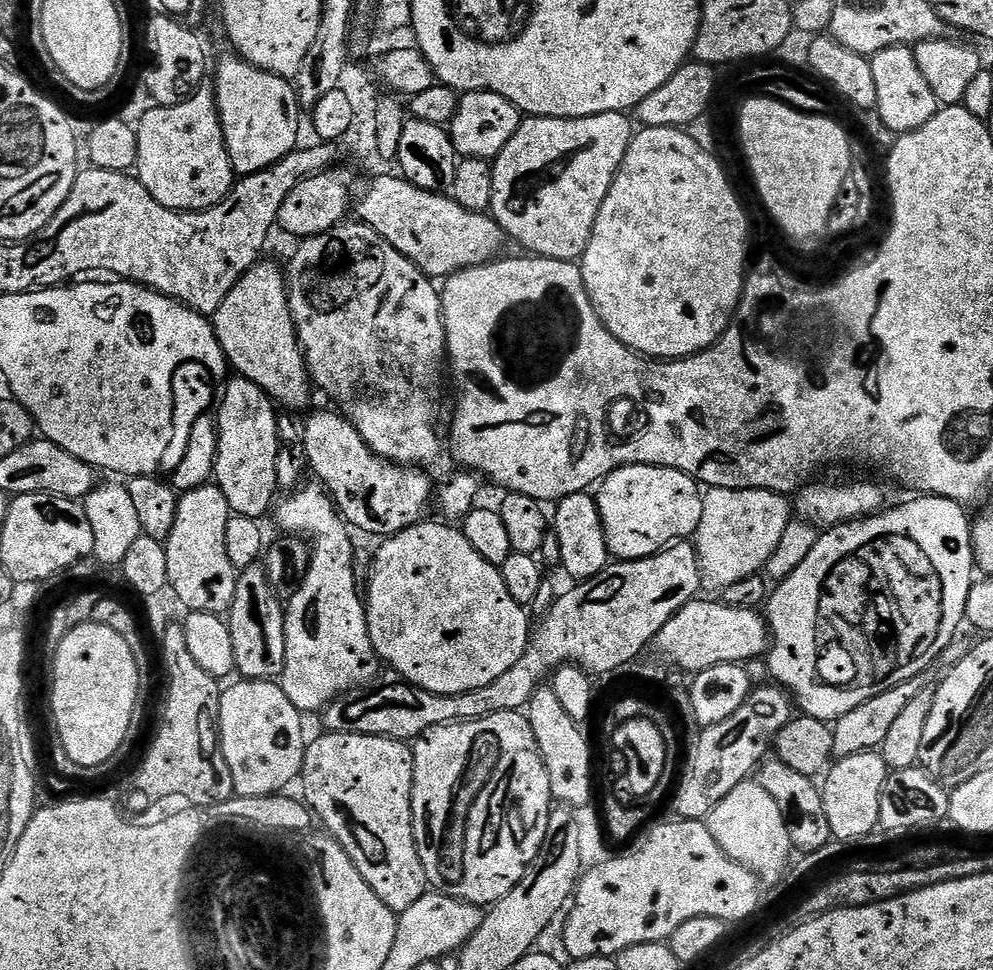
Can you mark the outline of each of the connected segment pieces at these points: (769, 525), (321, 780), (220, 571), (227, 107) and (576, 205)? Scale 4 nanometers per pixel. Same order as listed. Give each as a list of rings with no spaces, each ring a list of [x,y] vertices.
[[[708,488],[704,492],[702,522],[698,522],[694,543],[700,563],[700,582],[707,591],[709,588],[716,592],[712,594],[723,594],[726,586],[734,586],[734,582],[742,582],[742,578],[765,571],[790,521],[790,504],[784,500],[787,499],[781,493],[768,492],[764,488]]]
[[[328,732],[309,743],[304,750],[303,799],[312,809],[315,819],[328,827],[327,835],[337,840],[350,854],[350,862],[358,866],[358,874],[366,878],[370,890],[386,902],[391,912],[410,910],[418,898],[429,891],[426,870],[418,858],[414,826],[412,825],[412,783],[414,766],[412,748],[405,741],[392,740],[388,736],[367,736],[357,732]]]
[[[214,482],[183,493],[178,502],[178,518],[164,544],[168,584],[175,589],[183,607],[189,613],[227,613],[234,602],[238,569],[230,562],[226,550],[226,522],[234,513],[226,502],[226,494]]]
[[[233,52],[222,55],[212,80],[216,108],[223,124],[227,153],[237,175],[257,173],[281,161],[299,145],[302,109],[293,83],[287,78],[246,63]]]
[[[603,112],[569,120],[553,116],[521,119],[514,138],[510,138],[496,159],[491,161],[494,198],[490,215],[500,223],[505,237],[509,241],[517,240],[525,253],[543,256],[545,260],[579,261],[590,242],[598,210],[602,210],[602,202],[606,202],[606,194],[610,194],[610,186],[632,141],[633,121],[628,121],[628,118],[623,112]]]

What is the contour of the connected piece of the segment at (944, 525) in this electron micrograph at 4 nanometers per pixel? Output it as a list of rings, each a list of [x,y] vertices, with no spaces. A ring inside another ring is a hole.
[[[917,495],[908,498],[905,504],[897,508],[891,506],[858,520],[850,520],[847,524],[833,524],[827,530],[821,531],[806,560],[792,574],[779,581],[771,589],[766,601],[766,623],[770,633],[770,647],[766,653],[768,660],[768,672],[773,676],[779,687],[787,690],[794,697],[794,704],[803,715],[835,722],[841,716],[850,714],[858,706],[862,706],[870,698],[898,686],[915,676],[923,676],[929,670],[931,664],[939,661],[941,654],[950,646],[950,642],[957,639],[960,624],[965,623],[964,611],[966,610],[966,598],[970,594],[974,583],[974,565],[976,556],[972,552],[972,525],[970,516],[967,516],[965,505],[954,502],[950,498],[941,496]]]

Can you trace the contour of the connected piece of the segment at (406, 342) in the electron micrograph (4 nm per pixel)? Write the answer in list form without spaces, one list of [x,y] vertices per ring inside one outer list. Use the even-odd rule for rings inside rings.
[[[341,222],[335,224],[317,236],[306,236],[299,241],[296,253],[288,260],[286,267],[286,283],[288,286],[288,305],[292,311],[292,321],[296,323],[296,336],[300,339],[300,347],[304,353],[304,362],[308,365],[308,374],[313,385],[316,384],[333,400],[346,419],[362,434],[362,438],[370,446],[370,450],[377,452],[384,460],[401,466],[428,466],[428,463],[440,452],[440,419],[444,416],[444,376],[446,380],[446,353],[448,343],[444,333],[444,305],[441,293],[431,279],[421,272],[420,267],[410,263],[406,257],[378,230],[369,224],[359,222]],[[324,264],[329,272],[324,276]]]

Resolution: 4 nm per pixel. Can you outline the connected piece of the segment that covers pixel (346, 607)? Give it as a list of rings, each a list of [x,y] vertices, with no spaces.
[[[319,482],[311,483],[289,491],[285,495],[288,497],[284,501],[281,499],[274,508],[276,524],[281,528],[279,531],[309,541],[312,550],[312,561],[304,584],[286,604],[286,658],[284,673],[278,678],[280,689],[284,691],[286,698],[290,698],[290,702],[294,702],[294,706],[302,714],[316,711],[319,713],[344,693],[372,682],[367,680],[375,678],[376,664],[378,665],[378,657],[368,633],[366,604],[362,599],[361,589],[360,592],[356,589],[356,564],[352,561],[353,533],[342,519],[340,509],[328,495],[324,485]]]

